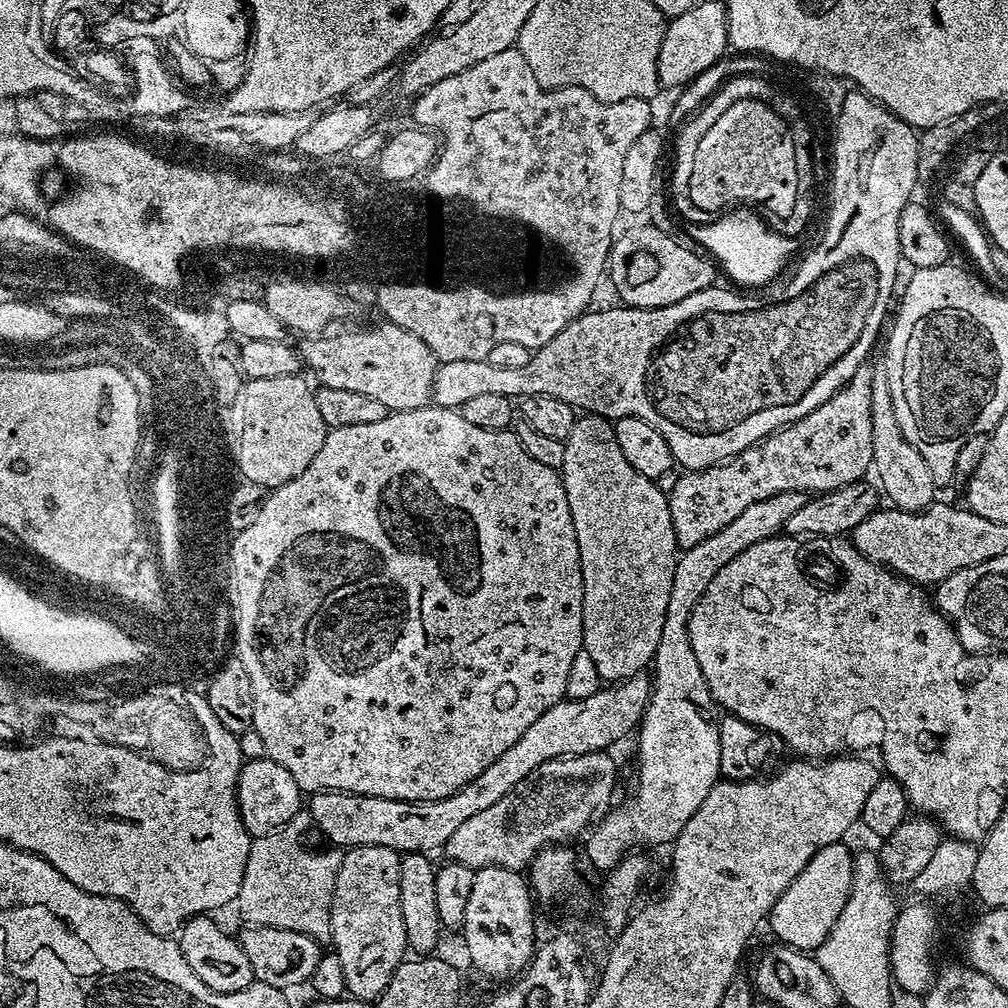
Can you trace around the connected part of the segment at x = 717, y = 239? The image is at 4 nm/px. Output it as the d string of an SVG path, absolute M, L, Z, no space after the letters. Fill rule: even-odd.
M734 216L708 223L691 223L687 228L692 241L701 249L725 262L733 283L741 287L765 287L776 277L792 244L789 237L776 231L765 219Z

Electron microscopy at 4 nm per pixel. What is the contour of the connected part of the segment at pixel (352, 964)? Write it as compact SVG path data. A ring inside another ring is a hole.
M361 848L359 849L356 861L352 864L352 877L348 880L348 893L344 896L344 917L339 920L335 925L334 936L336 938L336 952L340 955L340 968L344 971L343 979L346 981L346 988L349 993L355 999L362 1000L365 1002L371 1002L371 1000L376 1000L380 995L383 994L384 991L387 990L388 987L392 984L392 979L396 976L396 971L400 968L400 963L404 960L404 955L407 952L410 952L410 941L408 939L408 927L406 926L406 922L404 921L404 910L405 905L403 903L400 904L400 899L403 898L404 892L400 889L400 879L404 876L404 864L402 861L401 853L395 852L394 850L390 850L389 848Z

